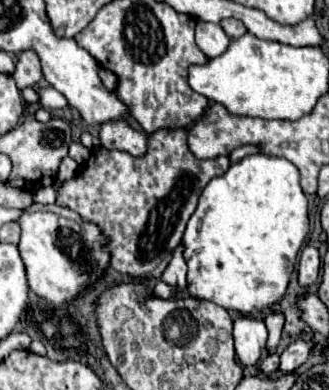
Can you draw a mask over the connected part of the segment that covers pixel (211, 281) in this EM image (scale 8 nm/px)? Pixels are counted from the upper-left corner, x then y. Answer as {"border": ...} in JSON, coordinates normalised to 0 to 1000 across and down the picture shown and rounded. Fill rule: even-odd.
{"border":[[[775,392],[745,403],[690,433],[684,449],[647,459],[611,495],[605,526],[568,572],[556,628],[562,664],[574,674],[574,731],[581,762],[635,767],[684,792],[763,808],[769,797],[805,797],[836,782],[878,726],[897,685],[897,659],[939,597],[933,505],[909,479],[909,438],[860,403],[812,403]]]}

